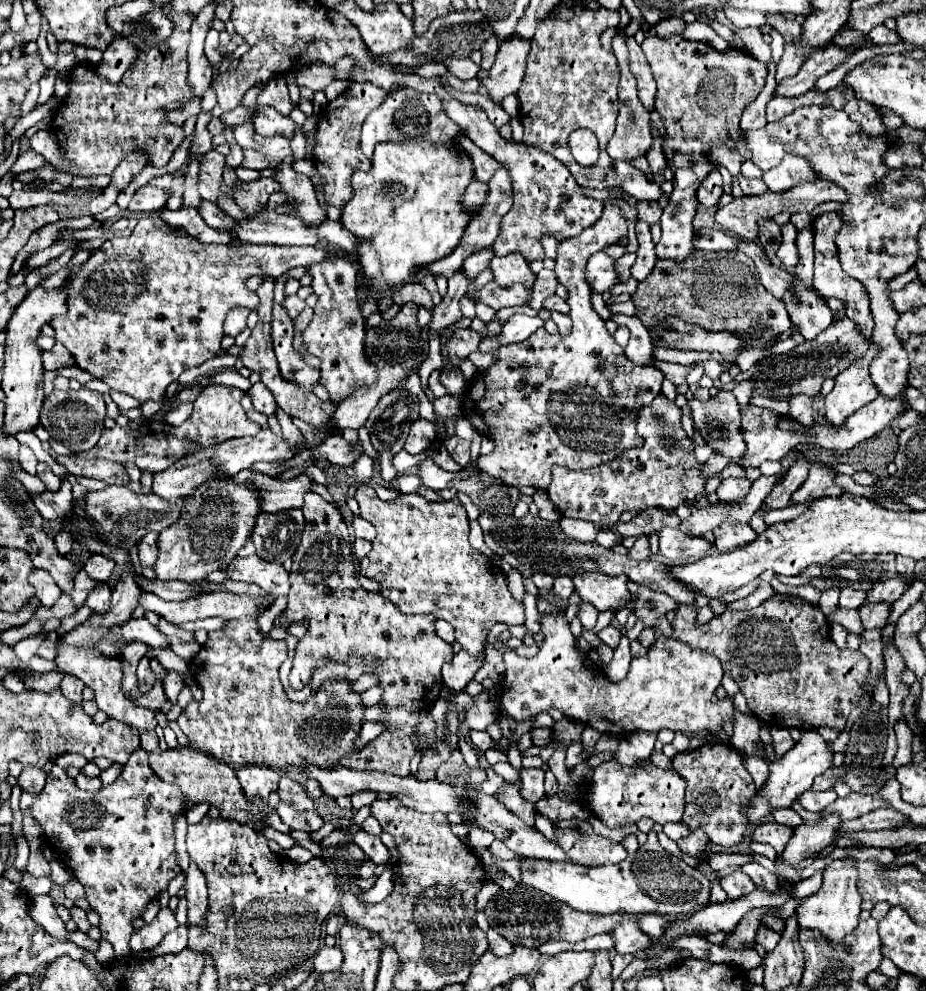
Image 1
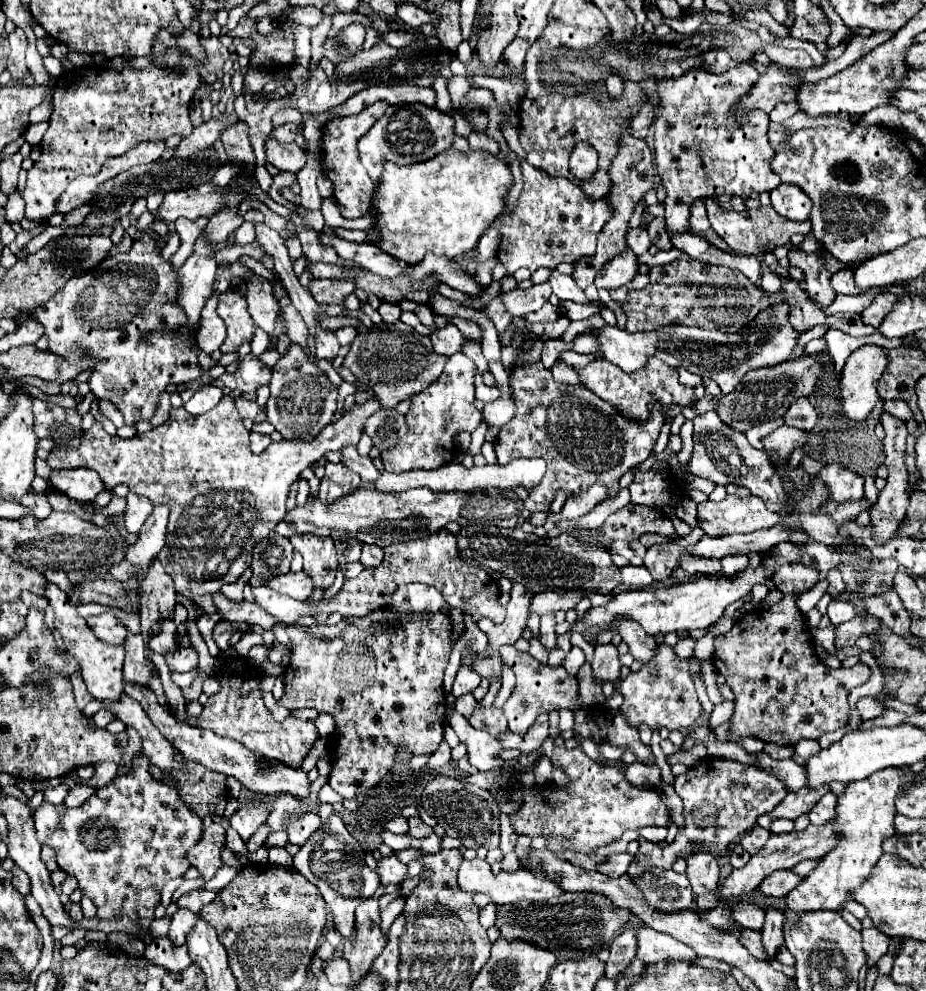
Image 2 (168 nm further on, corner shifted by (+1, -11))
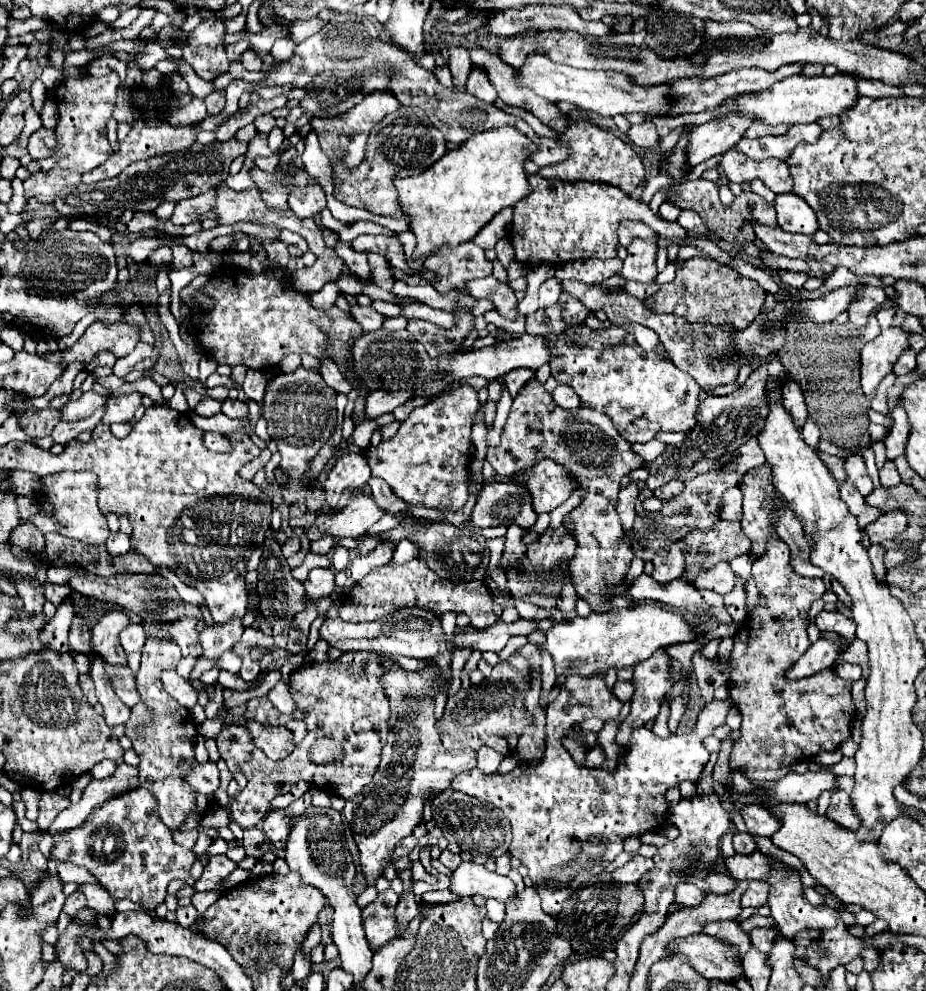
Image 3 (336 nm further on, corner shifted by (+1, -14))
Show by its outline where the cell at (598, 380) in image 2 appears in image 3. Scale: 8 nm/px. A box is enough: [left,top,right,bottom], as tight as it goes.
[526,305,700,443]

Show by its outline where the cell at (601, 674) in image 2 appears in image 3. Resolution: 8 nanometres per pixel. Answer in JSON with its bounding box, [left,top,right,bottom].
[450,675,732,915]

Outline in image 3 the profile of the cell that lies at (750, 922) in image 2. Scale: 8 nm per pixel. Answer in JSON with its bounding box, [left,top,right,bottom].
[750,927,776,953]

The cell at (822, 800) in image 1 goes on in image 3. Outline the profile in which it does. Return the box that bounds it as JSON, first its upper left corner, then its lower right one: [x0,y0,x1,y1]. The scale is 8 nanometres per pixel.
[826,791,856,831]

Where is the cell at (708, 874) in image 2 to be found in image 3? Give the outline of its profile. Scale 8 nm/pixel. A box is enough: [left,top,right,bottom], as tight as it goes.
[706,871,734,893]

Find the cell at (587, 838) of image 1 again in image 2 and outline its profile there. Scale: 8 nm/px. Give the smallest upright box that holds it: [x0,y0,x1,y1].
[598,852,634,878]

